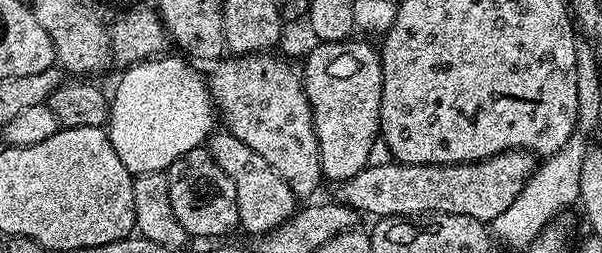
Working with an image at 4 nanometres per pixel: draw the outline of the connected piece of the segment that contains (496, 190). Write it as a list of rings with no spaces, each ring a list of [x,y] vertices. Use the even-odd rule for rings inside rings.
[[[522,150],[502,152],[496,156],[489,157],[487,160],[476,160],[474,164],[400,164],[398,162],[392,162],[385,166],[368,166],[360,170],[353,178],[342,181],[336,187],[339,189],[336,190],[334,199],[340,204],[347,204],[349,207],[355,209],[356,213],[363,214],[363,212],[368,212],[371,218],[382,218],[384,216],[425,216],[440,212],[441,214],[465,214],[465,218],[477,218],[484,222],[492,222],[499,214],[509,209],[513,200],[521,194],[521,190],[526,185],[527,180],[534,175],[536,167],[536,157],[532,153]]]

